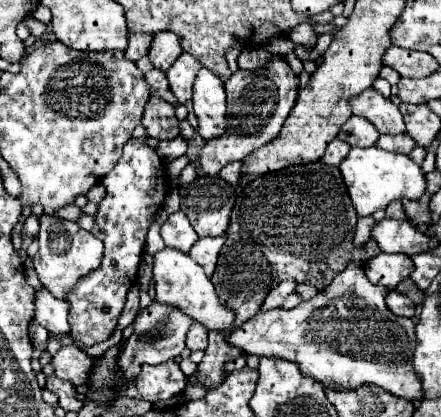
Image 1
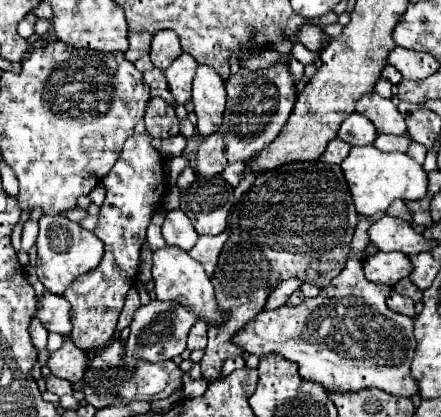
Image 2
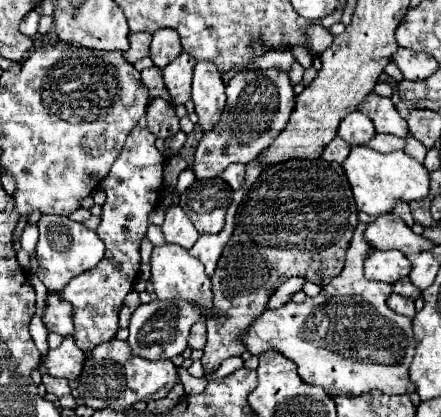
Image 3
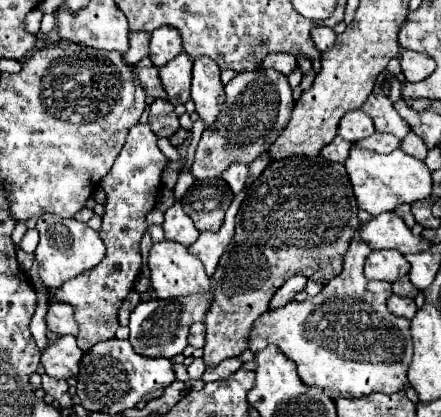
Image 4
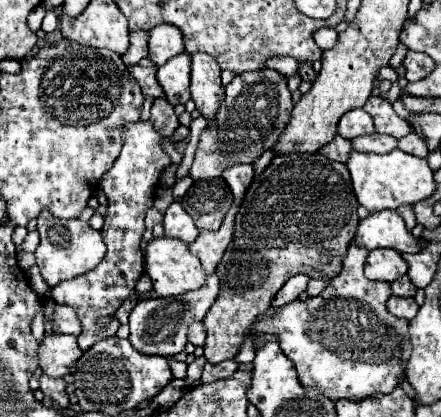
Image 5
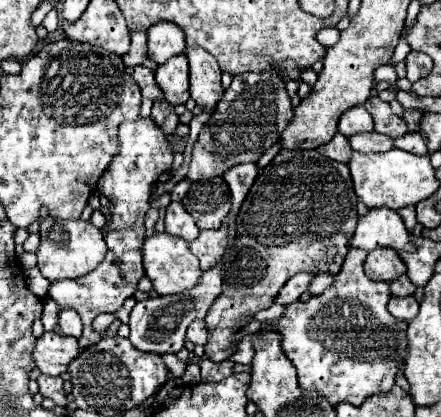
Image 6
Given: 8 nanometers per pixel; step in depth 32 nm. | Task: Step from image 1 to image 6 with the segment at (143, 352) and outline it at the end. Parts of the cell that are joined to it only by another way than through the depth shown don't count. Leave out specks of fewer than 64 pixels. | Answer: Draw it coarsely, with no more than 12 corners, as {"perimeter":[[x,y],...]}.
{"perimeter":[[220,260],[194,288],[138,302],[130,342],[176,354],[220,296]]}

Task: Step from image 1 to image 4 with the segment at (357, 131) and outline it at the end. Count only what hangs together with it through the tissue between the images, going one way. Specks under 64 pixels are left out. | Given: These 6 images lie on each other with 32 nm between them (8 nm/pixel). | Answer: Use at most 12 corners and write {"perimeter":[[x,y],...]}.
{"perimeter":[[362,110],[346,112],[338,134],[348,142],[374,134]]}

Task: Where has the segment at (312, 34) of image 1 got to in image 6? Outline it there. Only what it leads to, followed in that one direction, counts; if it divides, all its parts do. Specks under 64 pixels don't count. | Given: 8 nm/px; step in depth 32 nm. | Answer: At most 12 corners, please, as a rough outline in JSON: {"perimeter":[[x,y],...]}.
{"perimeter":[[324,28],[318,32],[318,42],[326,48],[338,42],[340,30]]}

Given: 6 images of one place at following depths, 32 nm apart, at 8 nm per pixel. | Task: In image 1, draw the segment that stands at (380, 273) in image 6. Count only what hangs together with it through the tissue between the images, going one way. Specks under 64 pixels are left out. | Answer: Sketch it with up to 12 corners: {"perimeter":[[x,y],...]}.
{"perimeter":[[406,254],[370,258],[364,272],[372,284],[394,290],[412,274]]}

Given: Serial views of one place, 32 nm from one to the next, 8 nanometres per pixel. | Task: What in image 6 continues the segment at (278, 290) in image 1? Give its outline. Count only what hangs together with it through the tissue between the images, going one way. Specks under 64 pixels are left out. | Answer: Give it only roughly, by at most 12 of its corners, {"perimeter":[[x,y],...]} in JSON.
{"perimeter":[[298,272],[276,296],[278,304],[292,304],[308,290],[312,276]]}

